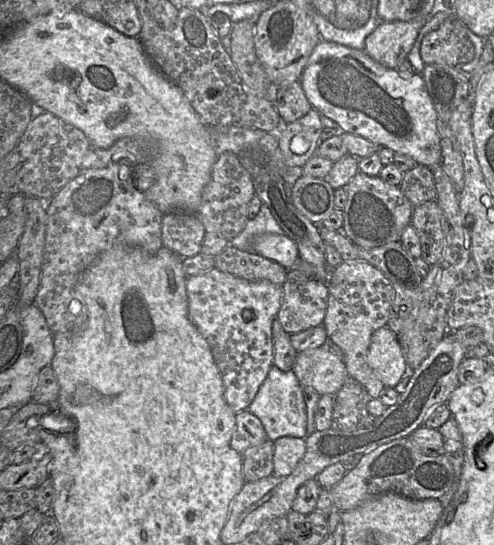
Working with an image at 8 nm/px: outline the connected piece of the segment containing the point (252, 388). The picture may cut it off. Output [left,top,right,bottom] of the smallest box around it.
[186,267,282,413]

